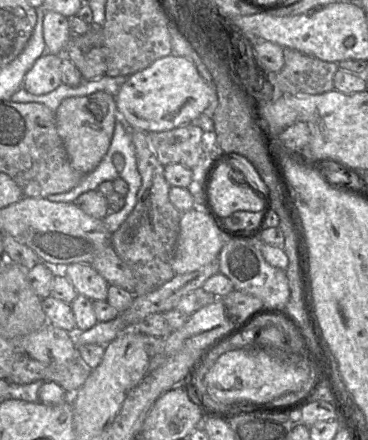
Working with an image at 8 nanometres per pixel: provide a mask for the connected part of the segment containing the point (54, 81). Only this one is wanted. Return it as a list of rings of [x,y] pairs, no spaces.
[[[44,53],[25,75],[22,87],[33,95],[44,95],[55,90],[60,84],[60,65],[64,54]]]

